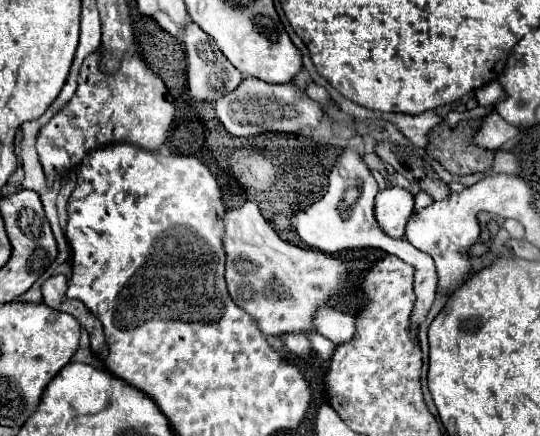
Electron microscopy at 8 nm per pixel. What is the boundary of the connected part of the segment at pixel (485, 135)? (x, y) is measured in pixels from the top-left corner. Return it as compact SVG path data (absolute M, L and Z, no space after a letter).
M492 112L484 118L484 124L480 126L478 134L474 136L474 142L488 150L498 150L504 142L514 138L518 134L518 128L510 126L508 122L502 122L502 118Z

